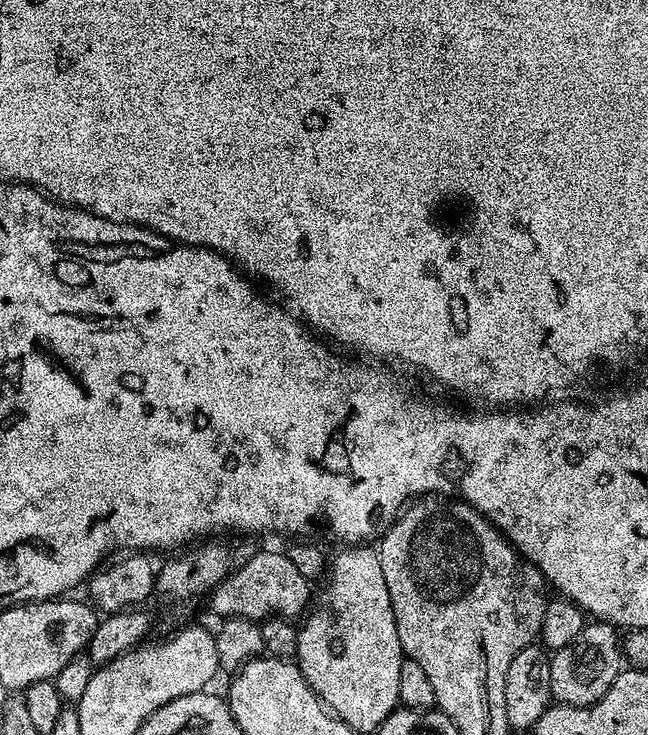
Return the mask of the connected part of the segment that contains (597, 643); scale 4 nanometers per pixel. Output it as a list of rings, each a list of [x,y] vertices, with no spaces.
[[[588,622],[570,646],[562,646],[551,653],[550,690],[555,703],[588,708],[611,690],[622,671],[622,640],[619,635],[616,637],[616,632],[607,622]]]

